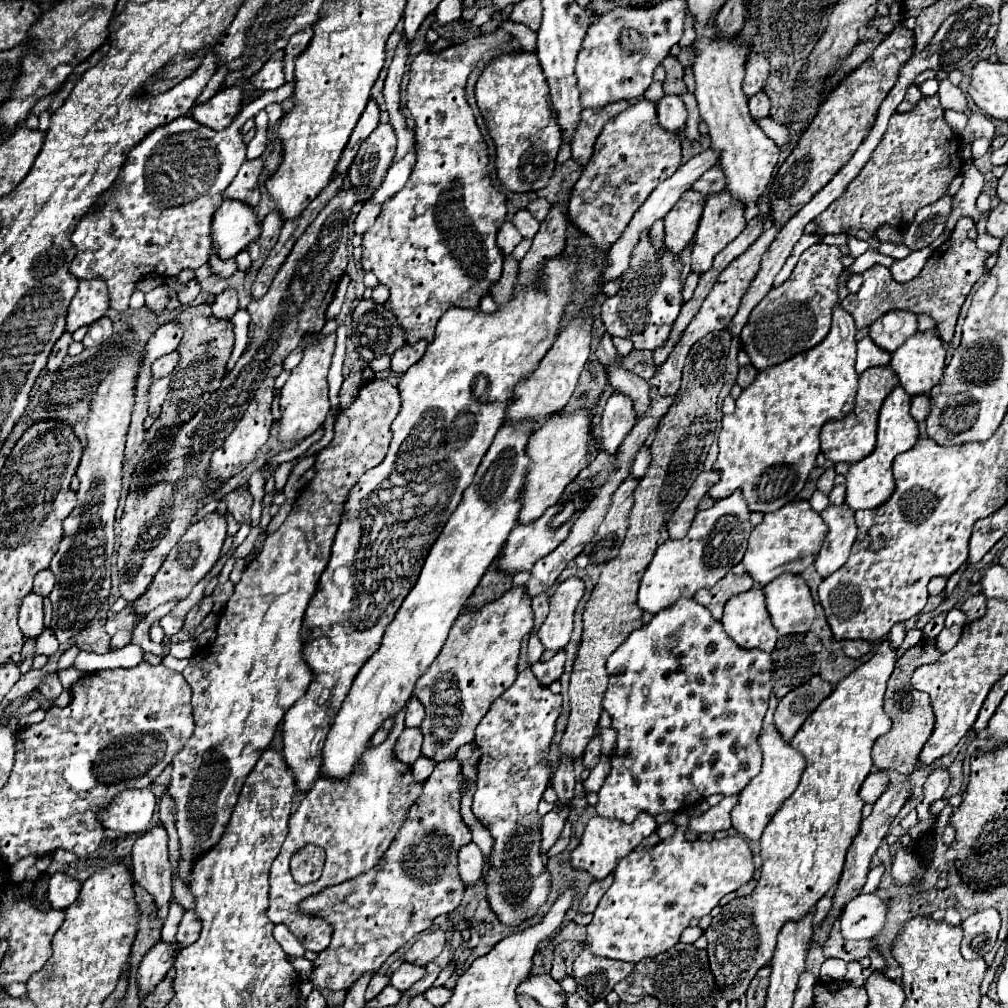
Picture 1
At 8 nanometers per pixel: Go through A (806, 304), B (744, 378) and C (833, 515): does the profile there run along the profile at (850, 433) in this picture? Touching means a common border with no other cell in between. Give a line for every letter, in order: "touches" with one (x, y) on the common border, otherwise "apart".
A: apart
B: apart
C: apart

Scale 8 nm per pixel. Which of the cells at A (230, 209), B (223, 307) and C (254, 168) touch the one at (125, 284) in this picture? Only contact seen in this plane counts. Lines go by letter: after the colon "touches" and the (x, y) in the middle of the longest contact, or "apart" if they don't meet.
A: touches (211, 222)
B: apart
C: touches (232, 179)

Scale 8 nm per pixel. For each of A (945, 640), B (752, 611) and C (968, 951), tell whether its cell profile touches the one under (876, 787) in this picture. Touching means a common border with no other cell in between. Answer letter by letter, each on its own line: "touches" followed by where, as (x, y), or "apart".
A: apart
B: apart
C: apart

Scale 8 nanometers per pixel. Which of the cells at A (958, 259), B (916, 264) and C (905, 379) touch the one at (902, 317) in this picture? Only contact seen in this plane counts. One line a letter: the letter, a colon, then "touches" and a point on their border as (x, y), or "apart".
A: touches (894, 309)
B: apart
C: touches (905, 341)

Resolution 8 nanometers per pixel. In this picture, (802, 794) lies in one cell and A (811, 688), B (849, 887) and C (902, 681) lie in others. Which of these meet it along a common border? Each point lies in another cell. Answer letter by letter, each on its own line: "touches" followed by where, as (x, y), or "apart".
A: touches (811, 713)
B: touches (846, 853)
C: touches (884, 710)

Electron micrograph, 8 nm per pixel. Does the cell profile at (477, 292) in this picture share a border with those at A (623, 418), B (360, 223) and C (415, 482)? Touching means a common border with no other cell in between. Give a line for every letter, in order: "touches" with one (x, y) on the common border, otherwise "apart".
A: apart
B: touches (374, 221)
C: touches (445, 312)

